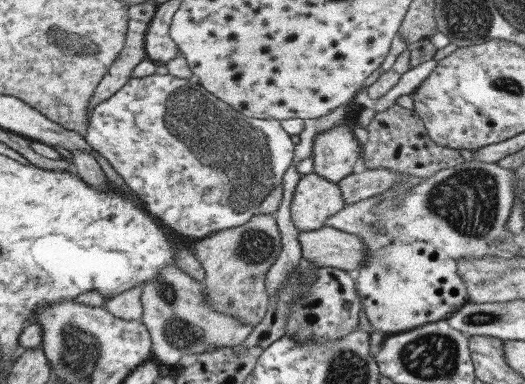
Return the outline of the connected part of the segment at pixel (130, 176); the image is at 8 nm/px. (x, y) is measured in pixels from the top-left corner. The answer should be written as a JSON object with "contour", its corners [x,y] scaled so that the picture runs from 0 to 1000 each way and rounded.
{"contour":[[[310,185],[270,203],[248,201],[232,229],[213,242],[210,255],[183,271],[168,310],[158,362],[240,474],[244,490],[257,503],[259,518],[286,563],[322,604],[350,615],[350,620],[385,622],[411,602],[465,583],[480,560],[491,552],[493,529],[501,523],[501,516],[507,516],[509,505],[514,505],[516,495],[522,495],[522,487],[531,479],[533,490],[539,487],[541,453],[552,432],[560,401],[552,352],[537,339],[531,315],[518,307],[495,310],[465,302],[432,276],[421,258],[408,255],[408,247],[389,234],[381,216],[360,216],[356,206],[345,206]]]}

